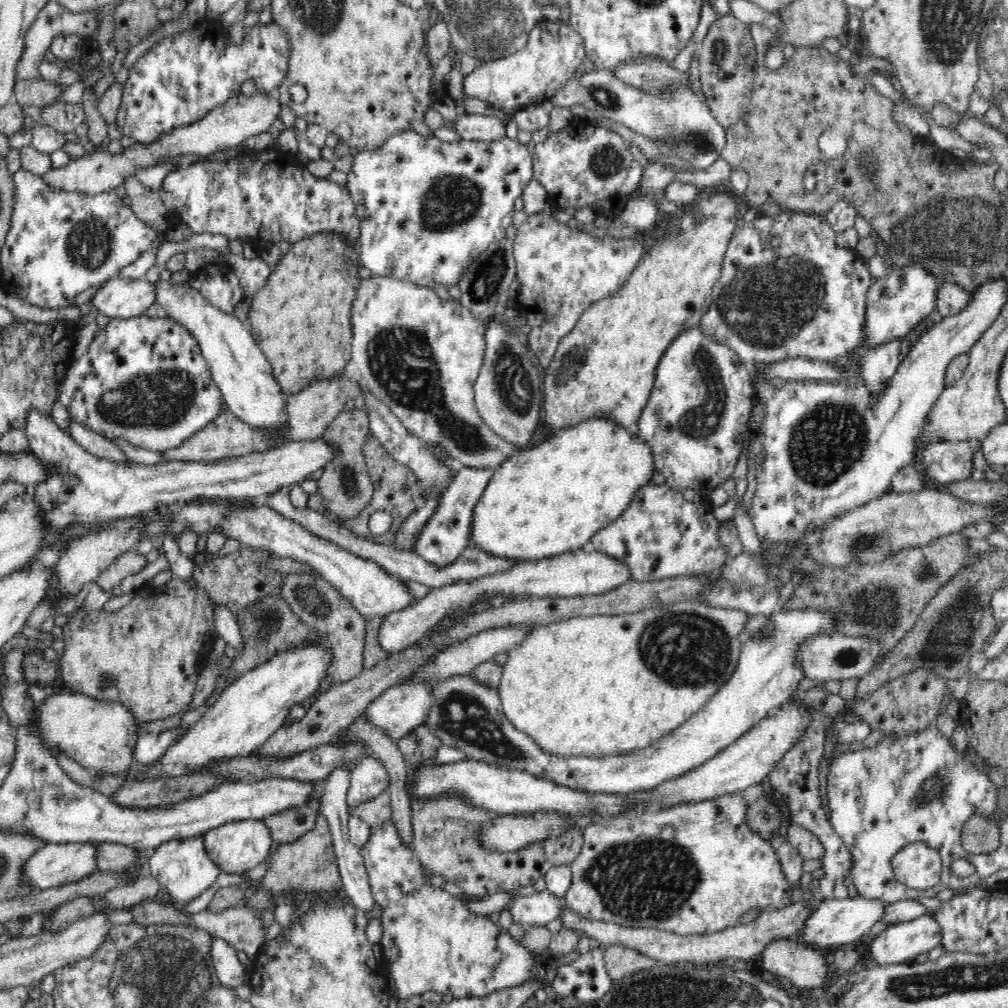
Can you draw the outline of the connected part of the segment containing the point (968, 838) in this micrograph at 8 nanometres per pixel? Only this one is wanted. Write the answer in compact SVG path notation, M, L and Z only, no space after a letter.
M971 817L965 823L963 843L965 850L972 854L992 852L999 846L999 826L994 821Z

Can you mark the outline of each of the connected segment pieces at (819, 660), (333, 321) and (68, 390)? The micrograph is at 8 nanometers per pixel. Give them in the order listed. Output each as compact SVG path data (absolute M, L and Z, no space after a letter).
M818 633L807 636L806 639L800 640L796 644L795 654L792 657L795 659L795 664L803 671L803 676L812 680L838 680L842 681L845 678L857 677L861 679L866 673L869 673L878 662L875 662L875 656L879 654L879 645L868 637L847 637L840 633Z
M314 234L290 244L288 252L272 266L267 283L252 297L248 312L251 336L266 356L271 373L285 396L297 394L317 381L330 381L340 376L351 360L350 309L362 280L357 275L359 261L358 247L347 248L339 234Z
M146 314L132 318L110 319L108 324L98 331L94 340L87 348L84 355L80 355L76 362L70 363L65 381L62 382L60 404L68 411L71 420L78 424L83 424L88 430L98 433L102 437L105 436L109 440L126 440L130 442L134 448L144 448L150 452L165 453L166 450L177 449L178 446L184 444L189 438L202 430L204 426L208 426L222 411L223 399L221 391L211 377L210 370L207 369L206 359L202 357L202 350L195 345L194 338L190 332L168 315L165 318L152 318Z

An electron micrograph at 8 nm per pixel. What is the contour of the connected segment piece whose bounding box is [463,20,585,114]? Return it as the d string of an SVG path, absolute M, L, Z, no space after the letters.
M542 20L530 31L524 48L502 58L480 62L470 74L465 75L463 94L485 102L491 111L515 114L529 105L548 101L567 79L578 73L584 56L582 37L570 24Z

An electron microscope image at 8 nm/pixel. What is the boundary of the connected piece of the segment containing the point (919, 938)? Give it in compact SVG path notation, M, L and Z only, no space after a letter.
M924 913L908 922L889 925L874 937L868 958L878 967L915 960L917 955L928 953L941 944L941 928L933 914Z

